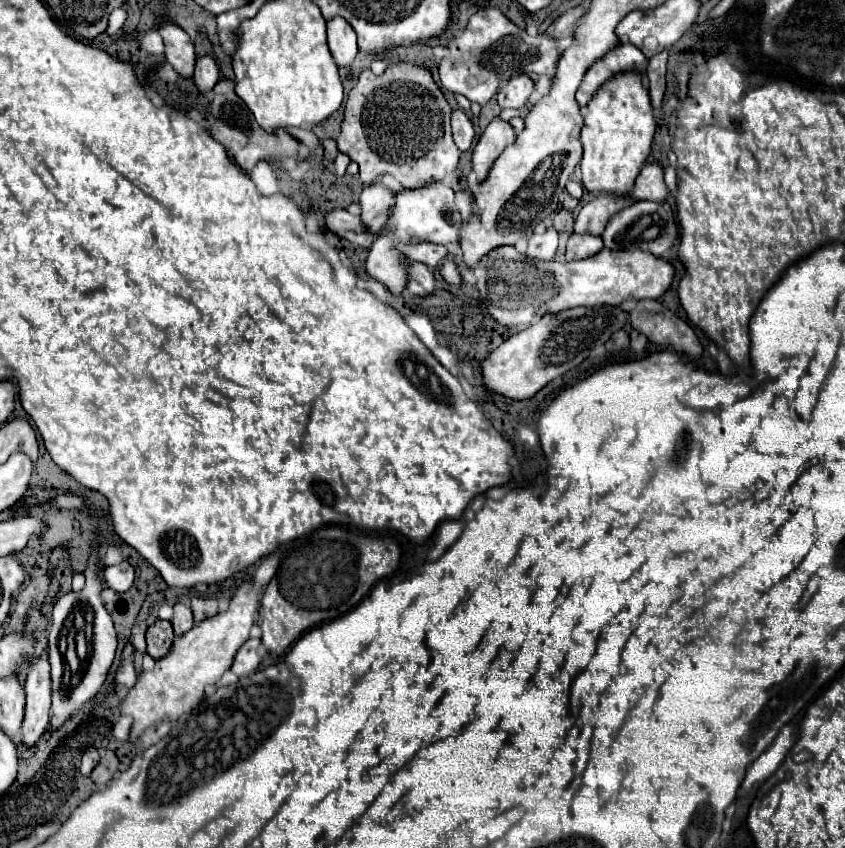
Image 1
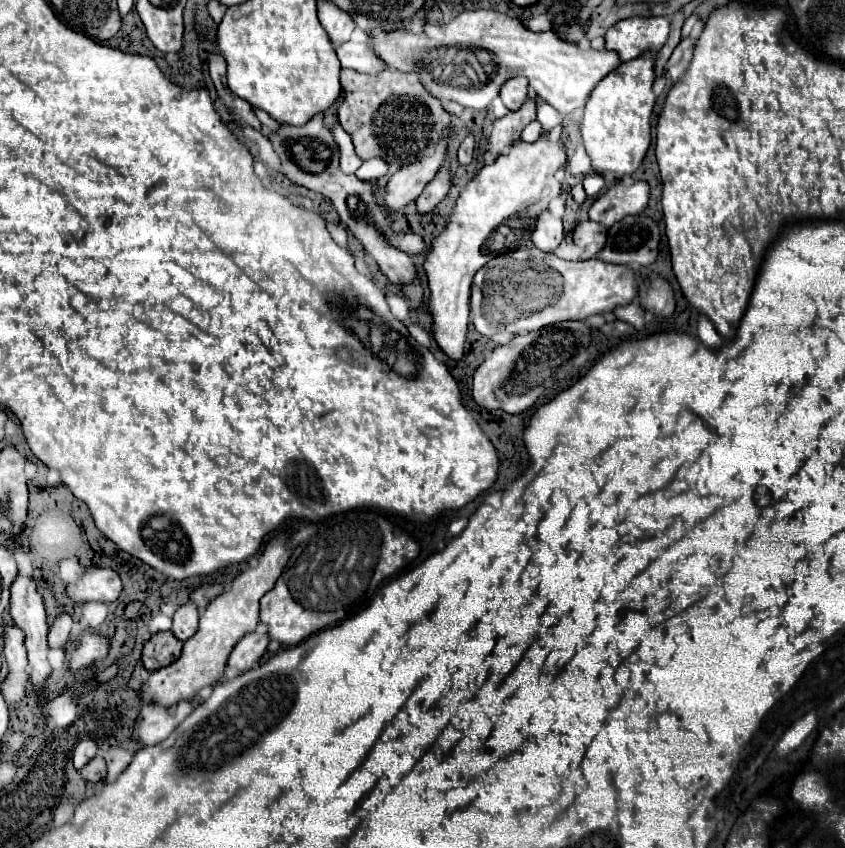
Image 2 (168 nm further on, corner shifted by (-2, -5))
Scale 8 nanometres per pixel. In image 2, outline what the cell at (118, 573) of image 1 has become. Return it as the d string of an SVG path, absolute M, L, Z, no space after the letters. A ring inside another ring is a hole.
M93 568L79 582L67 584L67 594L75 602L115 602L123 590L121 578L111 568Z

